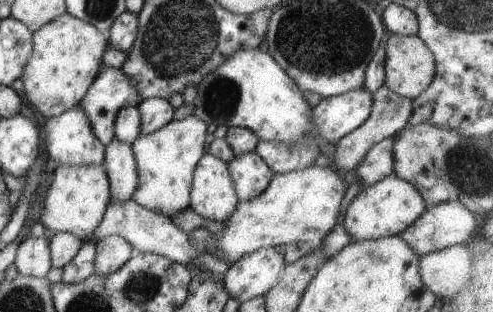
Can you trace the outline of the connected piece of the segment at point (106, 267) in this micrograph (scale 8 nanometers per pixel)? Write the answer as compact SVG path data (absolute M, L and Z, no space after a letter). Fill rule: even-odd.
M110 235L96 242L95 273L113 275L135 254L134 247L121 235Z

